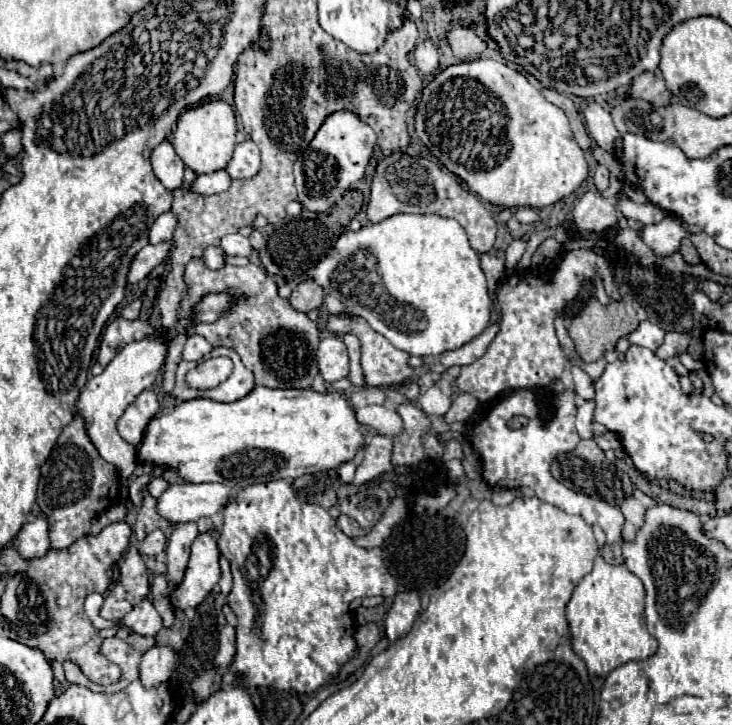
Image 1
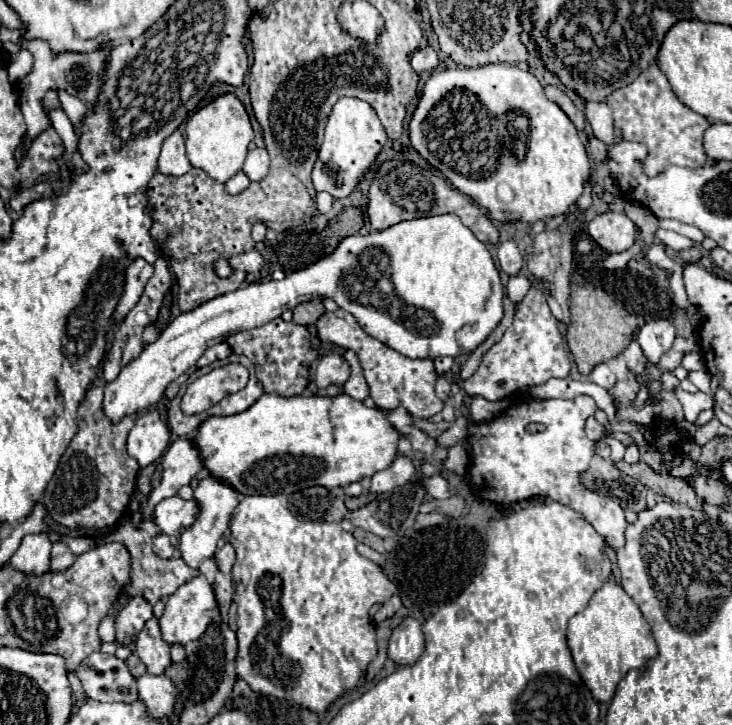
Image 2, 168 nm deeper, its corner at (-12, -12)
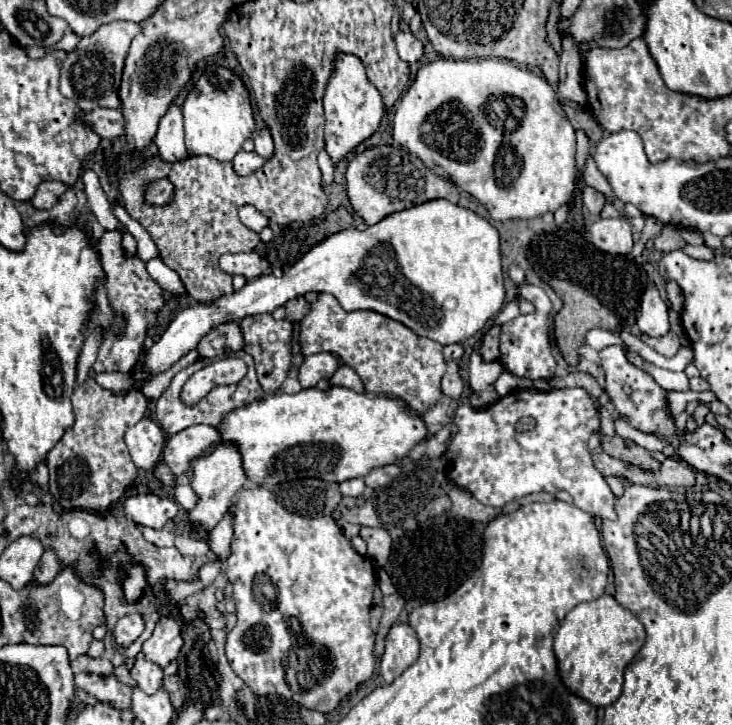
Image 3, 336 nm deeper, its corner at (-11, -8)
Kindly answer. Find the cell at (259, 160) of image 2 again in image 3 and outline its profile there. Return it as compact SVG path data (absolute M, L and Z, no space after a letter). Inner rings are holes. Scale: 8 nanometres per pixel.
M267 128L261 130L253 140L255 140L255 152L259 156L263 156L263 158L273 156L273 140L271 140L271 134Z

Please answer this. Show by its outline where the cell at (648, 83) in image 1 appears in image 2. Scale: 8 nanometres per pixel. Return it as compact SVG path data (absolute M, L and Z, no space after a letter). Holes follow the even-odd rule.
M650 62L650 66L632 84L614 90L606 98L606 104L612 110L614 128L620 130L624 140L644 142L648 146L648 158L644 162L644 172L648 176L656 176L672 164L686 168L700 168L706 164L702 136L710 122L676 98L668 78L660 72L656 62Z

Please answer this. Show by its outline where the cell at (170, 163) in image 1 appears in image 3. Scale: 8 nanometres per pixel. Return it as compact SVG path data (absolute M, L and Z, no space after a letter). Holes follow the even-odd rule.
M171 104L169 112L161 118L159 130L157 130L157 136L155 136L155 146L159 150L159 158L167 160L167 162L185 160L187 150L185 150L183 136L185 136L183 114L181 114L177 104Z

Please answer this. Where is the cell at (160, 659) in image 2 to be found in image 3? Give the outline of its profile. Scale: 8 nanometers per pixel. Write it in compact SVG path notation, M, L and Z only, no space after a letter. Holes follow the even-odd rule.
M139 652L135 656L135 664L131 668L131 676L137 682L139 688L143 688L147 694L153 694L161 688L161 680L163 680L163 668L159 668L157 664L151 664L151 660L147 660L143 656L143 652Z

